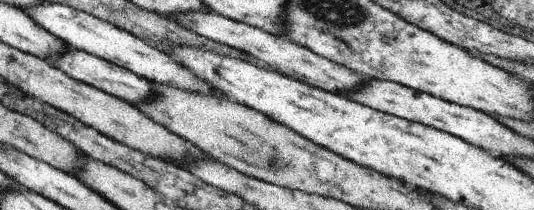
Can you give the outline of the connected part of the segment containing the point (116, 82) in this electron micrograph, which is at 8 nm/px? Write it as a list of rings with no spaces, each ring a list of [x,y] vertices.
[[[68,47],[63,54],[59,54],[55,58],[50,59],[50,63],[70,78],[75,78],[83,83],[92,85],[131,105],[145,103],[154,93],[152,82],[148,82],[145,78],[137,77],[132,71],[124,69],[124,67],[115,65],[114,63],[81,50],[71,50]]]

